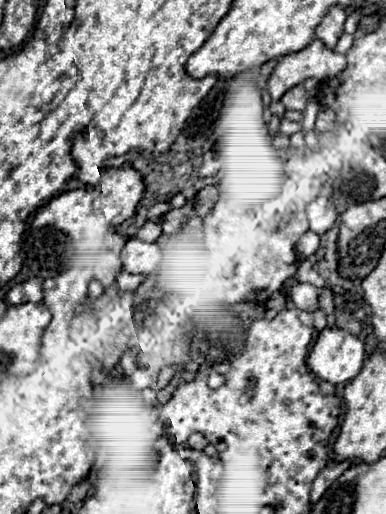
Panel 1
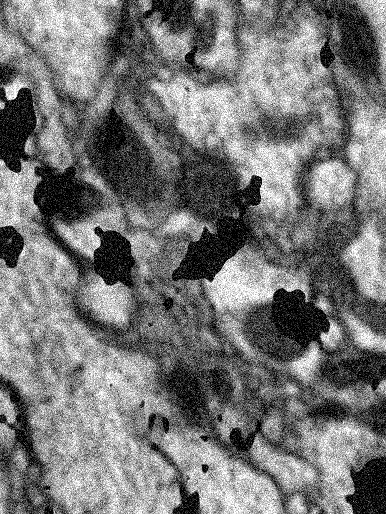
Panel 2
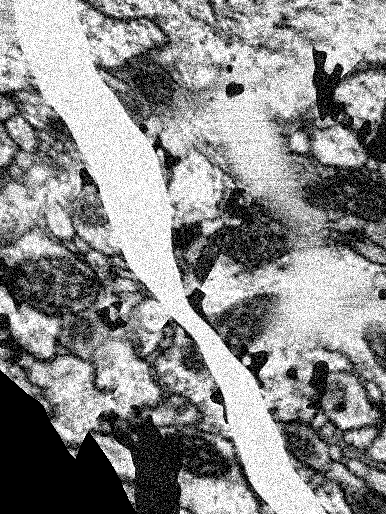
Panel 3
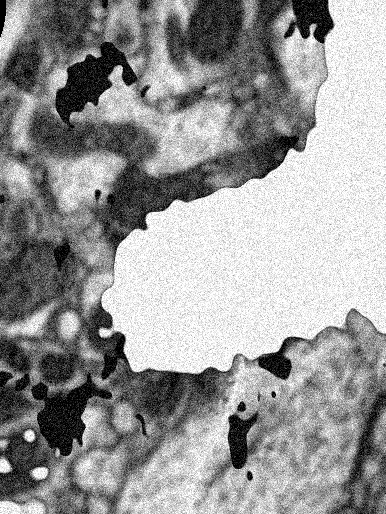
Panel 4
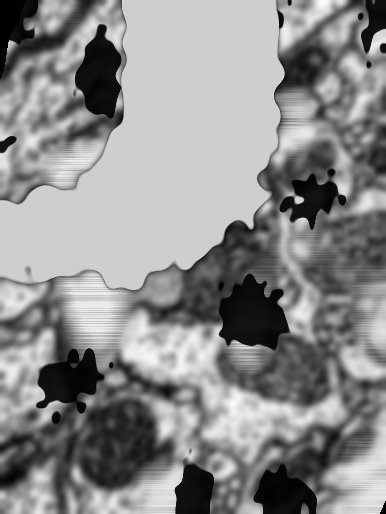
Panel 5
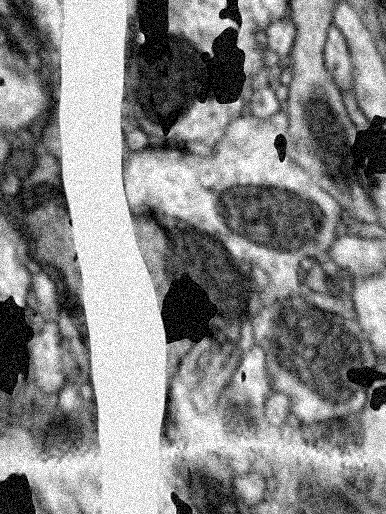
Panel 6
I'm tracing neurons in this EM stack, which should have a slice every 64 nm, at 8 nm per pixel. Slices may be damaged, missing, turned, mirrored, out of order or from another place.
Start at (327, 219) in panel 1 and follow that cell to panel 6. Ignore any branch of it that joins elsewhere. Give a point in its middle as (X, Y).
(277, 407)

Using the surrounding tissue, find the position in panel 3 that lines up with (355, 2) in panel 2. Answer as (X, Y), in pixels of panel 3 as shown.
(230, 485)

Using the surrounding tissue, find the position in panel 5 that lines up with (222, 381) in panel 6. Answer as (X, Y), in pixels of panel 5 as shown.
(279, 187)

